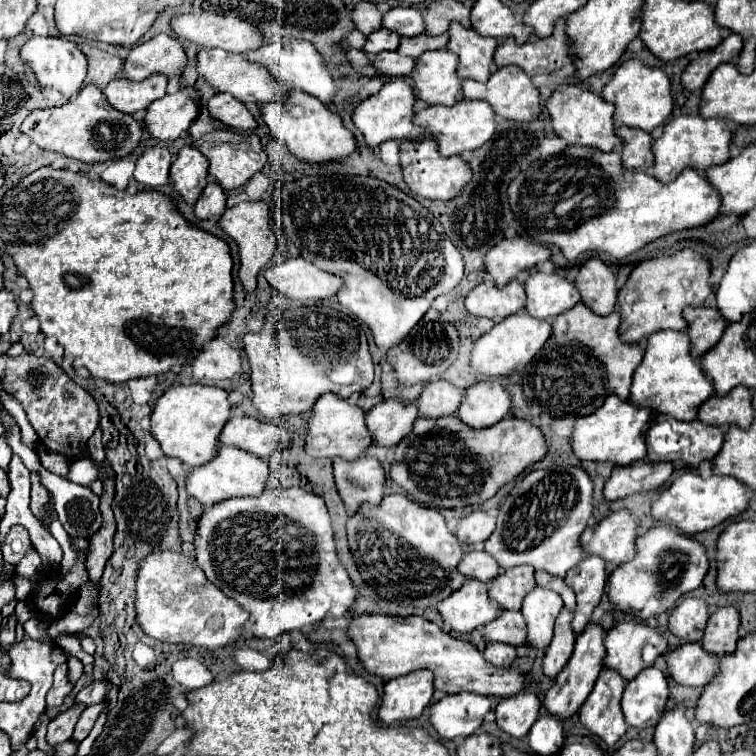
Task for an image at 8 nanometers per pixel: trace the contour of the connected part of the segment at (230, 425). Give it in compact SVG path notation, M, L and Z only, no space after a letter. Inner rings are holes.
M234 414L224 424L218 440L220 444L242 448L264 460L272 456L276 446L286 448L290 444L290 438L282 428L268 422L260 422L250 416L240 416L240 414Z

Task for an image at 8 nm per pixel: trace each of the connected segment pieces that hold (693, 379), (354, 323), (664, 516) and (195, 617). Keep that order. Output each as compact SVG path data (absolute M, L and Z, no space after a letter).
M662 330L654 332L644 348L644 358L634 372L632 388L630 388L630 402L634 406L650 408L660 414L670 414L678 420L694 420L698 408L704 400L714 394L712 382L702 372L700 364L690 356L690 340L686 332Z
M324 304L286 310L278 322L274 322L272 310L266 314L260 332L244 334L238 342L250 362L252 404L266 418L310 412L316 398L326 392L350 398L374 380L374 364L362 322L354 314Z
M686 472L678 476L652 504L652 518L666 522L684 534L698 534L718 526L726 518L738 516L740 512L746 510L746 506L748 506L746 486L736 478L712 474L710 478L704 480L700 478L698 472Z
M174 550L150 552L138 562L136 576L136 622L146 636L160 642L204 646L216 650L234 644L244 634L248 612L224 596L220 588L206 580L194 558Z

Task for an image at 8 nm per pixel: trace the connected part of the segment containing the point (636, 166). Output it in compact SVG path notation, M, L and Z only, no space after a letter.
M618 126L616 136L620 136L624 142L622 168L624 170L640 170L640 172L650 174L652 166L654 166L654 158L652 158L652 150L650 150L652 136L644 130L626 128L626 126Z

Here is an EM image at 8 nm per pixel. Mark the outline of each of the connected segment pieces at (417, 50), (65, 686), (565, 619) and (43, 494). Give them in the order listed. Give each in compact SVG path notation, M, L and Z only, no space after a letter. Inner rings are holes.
M422 34L422 36L412 36L412 38L402 38L396 52L402 54L402 56L410 56L410 58L416 58L420 56L422 52L428 52L428 50L440 50L448 44L448 34L442 34L442 36L428 36L428 34Z
M60 664L54 672L54 684L46 696L46 706L62 706L64 698L74 690L74 684L68 680L68 664Z
M562 610L558 620L556 620L556 628L554 628L554 638L546 650L546 656L542 660L542 670L548 678L556 678L558 672L566 666L566 662L572 656L574 650L574 642L576 642L576 634L572 632L572 612Z
M31 472L31 490L30 490L30 510L32 514L42 520L42 514L44 514L44 504L48 502L48 490L42 486L40 478L38 478L38 472Z

